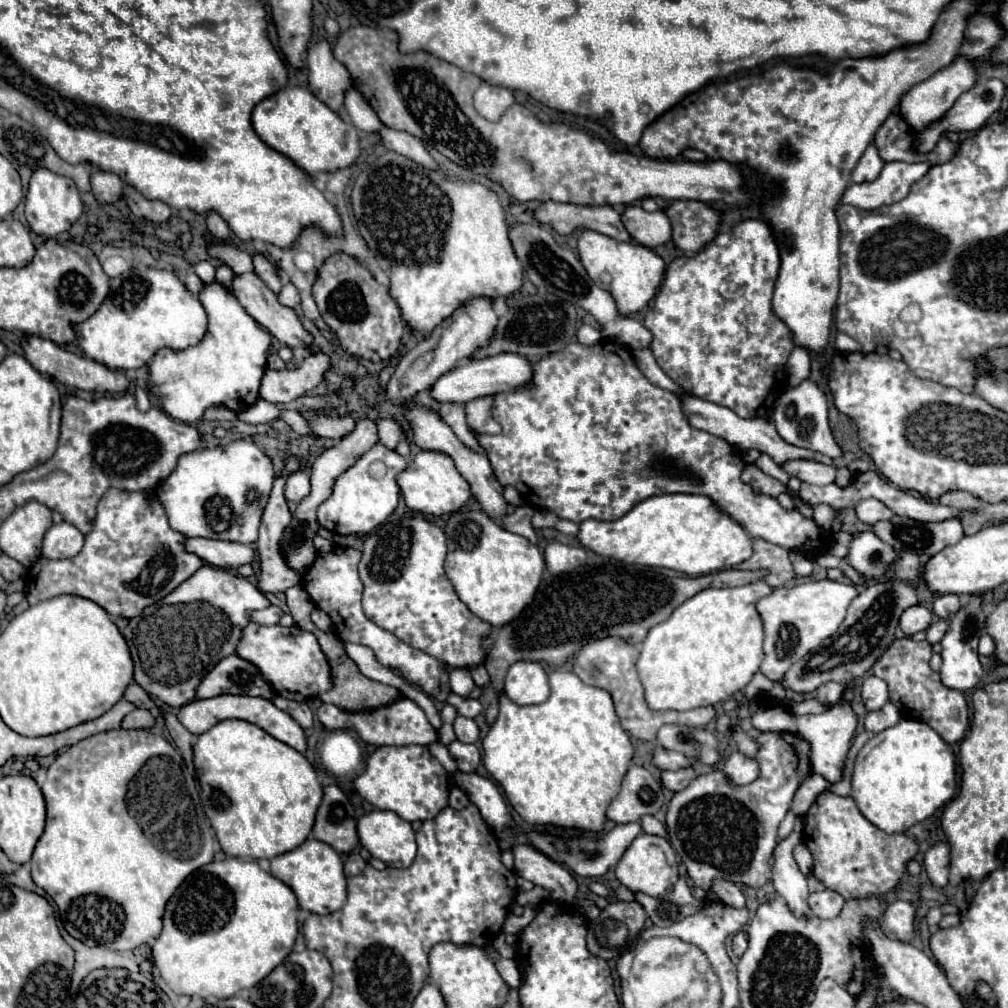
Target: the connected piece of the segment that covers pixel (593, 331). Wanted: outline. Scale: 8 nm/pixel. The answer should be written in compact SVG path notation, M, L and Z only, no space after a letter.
M582 326L576 334L578 342L586 344L586 346L592 346L592 344L598 344L602 340L602 332L598 328L592 328L592 326Z

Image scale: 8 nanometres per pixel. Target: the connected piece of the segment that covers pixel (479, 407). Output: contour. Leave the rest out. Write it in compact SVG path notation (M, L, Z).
M476 398L466 404L466 420L470 430L480 434L498 434L498 422L490 422L490 398Z

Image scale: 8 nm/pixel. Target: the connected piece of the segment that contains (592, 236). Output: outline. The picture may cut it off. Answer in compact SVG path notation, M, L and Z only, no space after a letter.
M584 230L580 234L578 254L592 282L612 294L620 316L628 316L632 312L642 310L658 292L664 278L664 270L666 270L664 260L656 252L648 250L646 246L634 244L634 242L618 242L594 230Z

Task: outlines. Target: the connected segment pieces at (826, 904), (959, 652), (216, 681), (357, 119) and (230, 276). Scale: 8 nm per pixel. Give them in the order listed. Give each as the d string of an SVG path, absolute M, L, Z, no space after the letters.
M832 890L812 892L808 898L808 906L818 918L836 918L844 906L844 898Z
M970 596L968 604L962 606L958 610L958 614L954 614L950 618L950 628L940 642L942 644L942 660L944 660L942 668L940 668L940 678L946 688L966 692L966 690L976 688L980 684L980 678L984 676L984 670L978 660L978 638L980 638L980 630L984 630L986 616L982 612L980 602L982 602L980 596Z
M232 654L228 658L222 658L222 662L218 662L196 688L196 700L214 698L220 694L246 694L270 700L274 696L274 690L262 678L262 674L258 674L258 668L254 664Z
M352 86L344 94L344 110L350 114L352 124L362 132L376 132L378 126L382 126L380 118L372 110L372 106L366 102L366 98Z
M220 266L218 270L216 270L216 282L222 282L222 286L226 286L226 288L230 288L230 284L232 284L232 280L234 280L234 272L232 272L232 268L230 266Z

